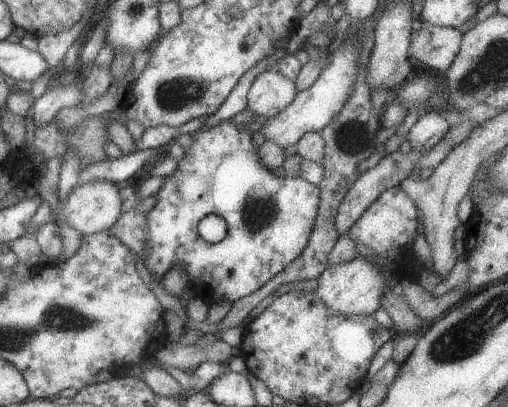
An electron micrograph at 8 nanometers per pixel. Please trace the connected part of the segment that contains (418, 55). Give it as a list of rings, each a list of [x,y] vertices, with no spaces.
[[[424,23],[420,29],[411,32],[409,58],[445,73],[459,52],[462,37],[463,33],[457,28]]]

